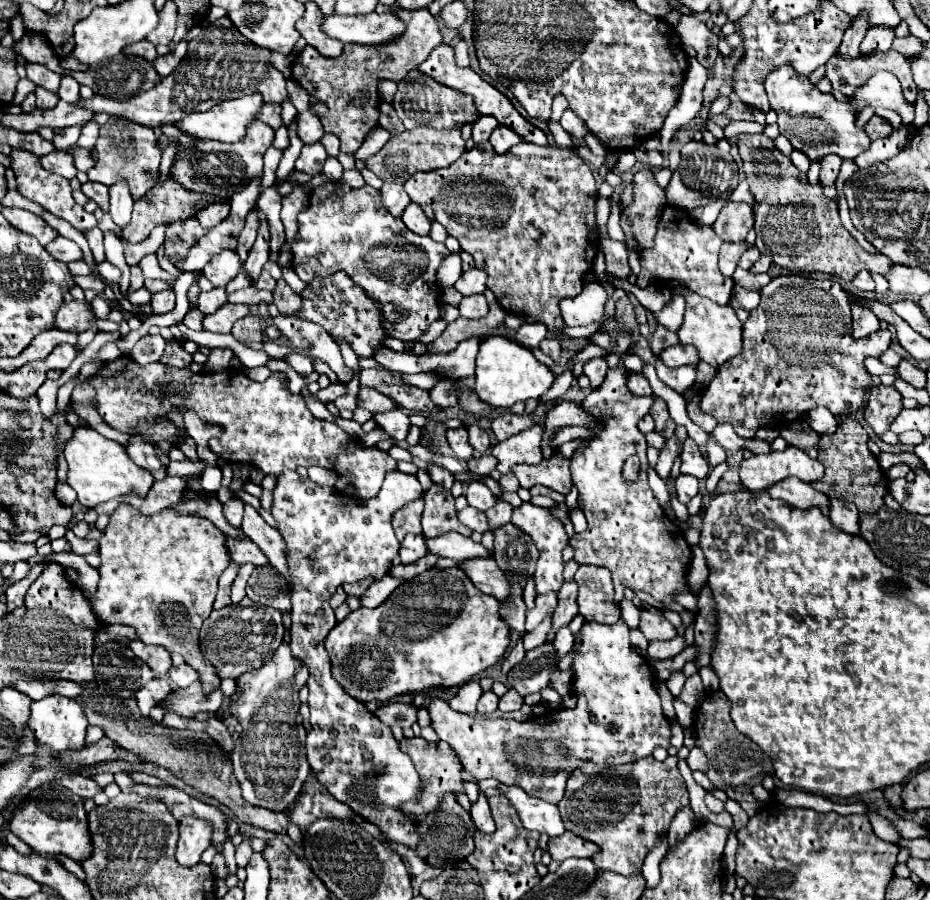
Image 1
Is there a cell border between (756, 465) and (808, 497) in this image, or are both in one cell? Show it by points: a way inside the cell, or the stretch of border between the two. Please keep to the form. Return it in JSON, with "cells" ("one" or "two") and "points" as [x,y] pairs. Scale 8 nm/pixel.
{"cells":"two","points":[[766,491],[771,486],[790,477],[812,483]]}

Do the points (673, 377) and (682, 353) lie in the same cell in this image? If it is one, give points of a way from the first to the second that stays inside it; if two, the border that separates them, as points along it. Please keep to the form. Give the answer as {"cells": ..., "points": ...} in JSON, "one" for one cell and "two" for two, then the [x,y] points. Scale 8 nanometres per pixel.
{"cells":"two","points":[[659,357],[667,366],[670,366],[671,368],[678,368],[679,366],[686,365],[696,366]]}

